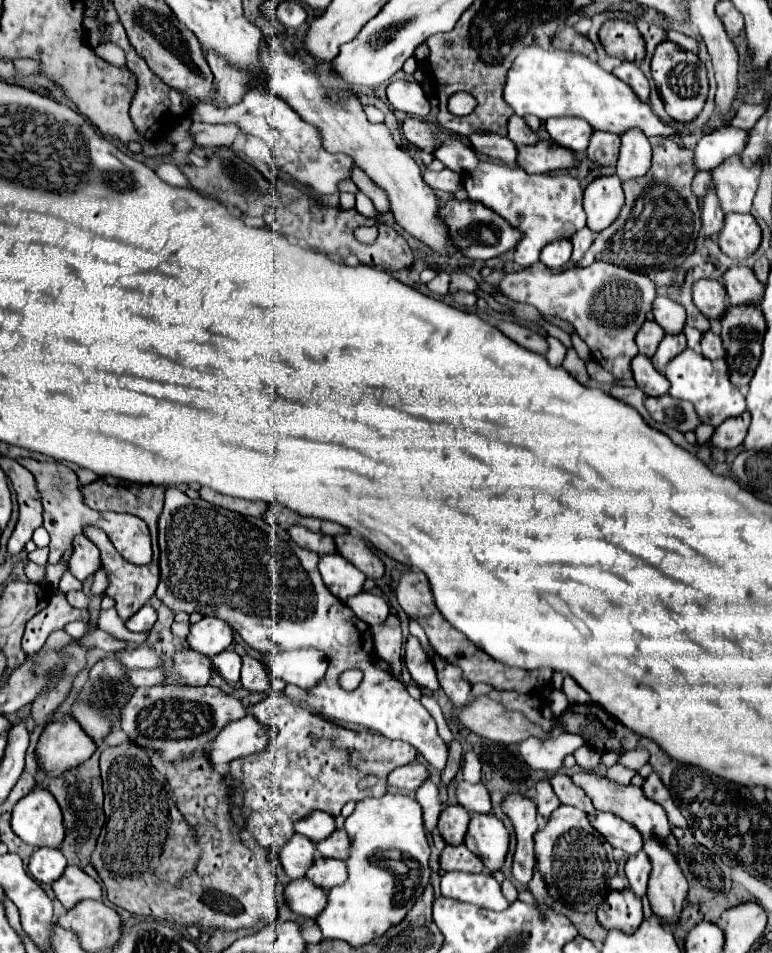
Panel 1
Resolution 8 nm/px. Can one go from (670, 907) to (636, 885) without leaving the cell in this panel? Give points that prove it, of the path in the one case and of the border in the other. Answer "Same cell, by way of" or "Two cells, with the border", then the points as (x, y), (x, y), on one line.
Two cells, with the border (643, 850), (644, 853), (646, 853), (646, 855), (648, 856), (648, 859), (650, 859), (651, 863), (651, 873), (647, 884), (647, 894)

